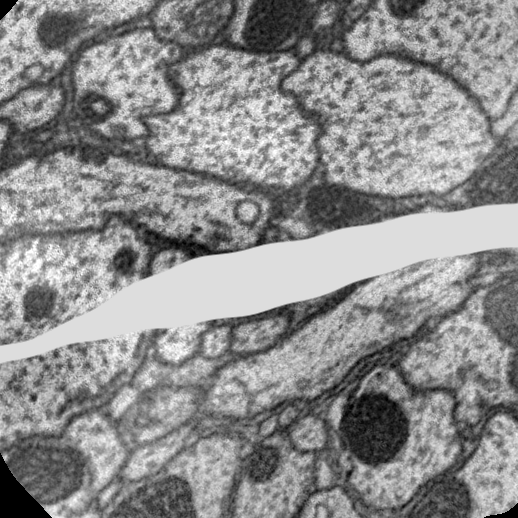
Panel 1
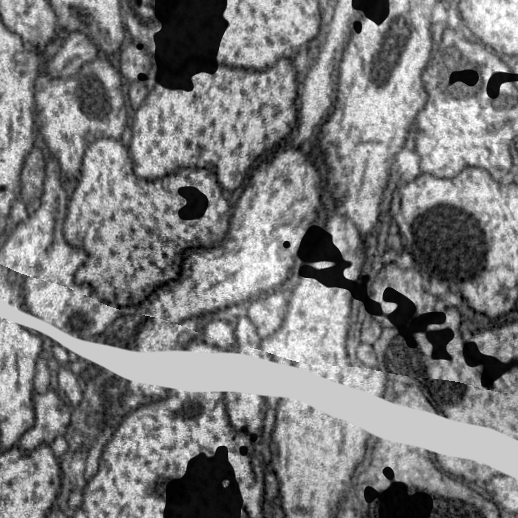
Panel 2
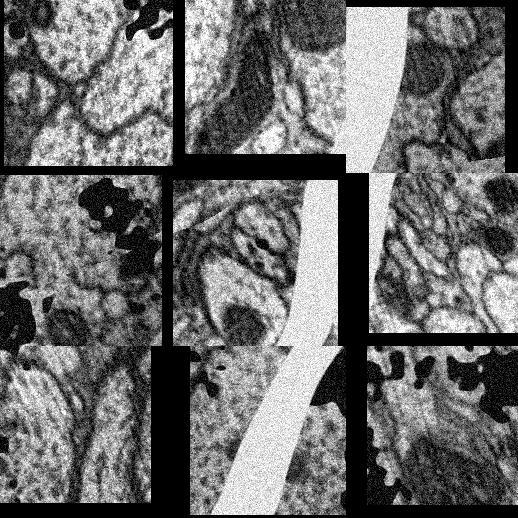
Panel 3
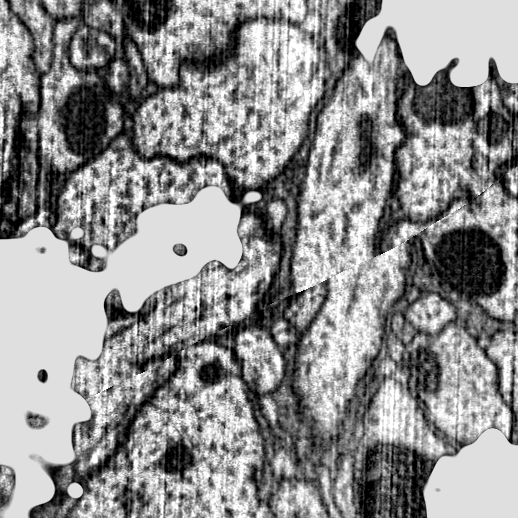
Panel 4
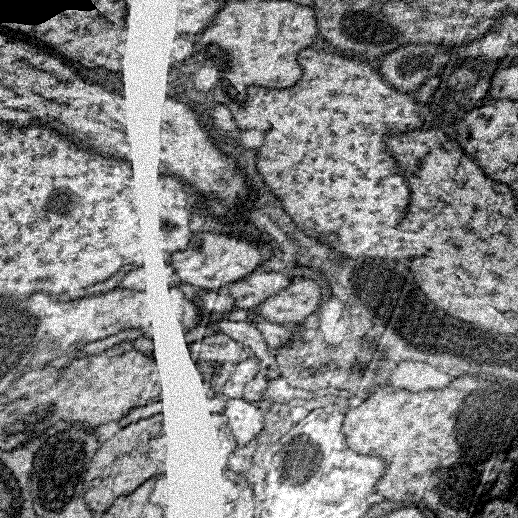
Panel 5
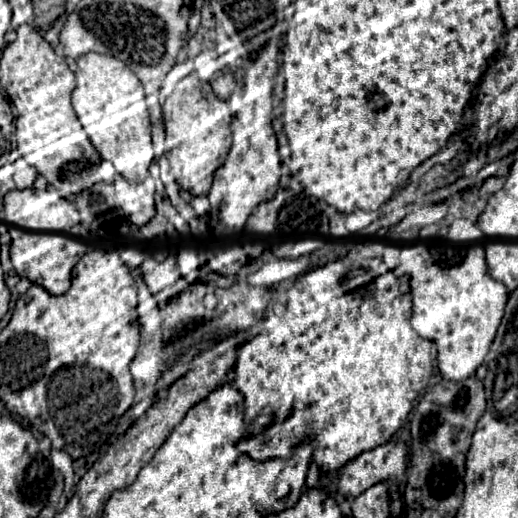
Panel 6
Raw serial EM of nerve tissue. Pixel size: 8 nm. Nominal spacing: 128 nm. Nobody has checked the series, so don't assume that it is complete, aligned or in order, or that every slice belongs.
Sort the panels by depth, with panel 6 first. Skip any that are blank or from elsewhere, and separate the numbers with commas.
6, 3, 5, 1, 4, 2

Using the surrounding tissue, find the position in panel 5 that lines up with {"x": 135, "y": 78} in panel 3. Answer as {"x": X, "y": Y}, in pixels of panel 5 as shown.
{"x": 455, "y": 196}

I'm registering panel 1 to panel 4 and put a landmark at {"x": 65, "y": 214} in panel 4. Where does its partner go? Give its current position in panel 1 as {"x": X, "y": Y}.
{"x": 184, "y": 71}

